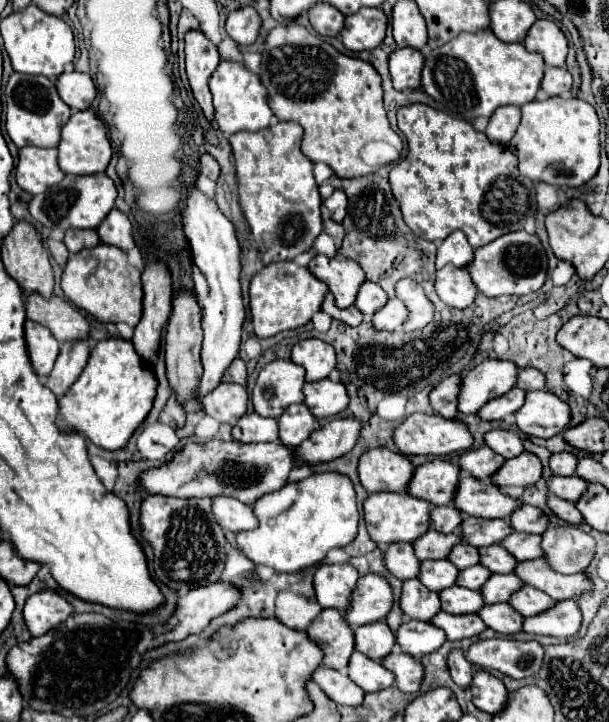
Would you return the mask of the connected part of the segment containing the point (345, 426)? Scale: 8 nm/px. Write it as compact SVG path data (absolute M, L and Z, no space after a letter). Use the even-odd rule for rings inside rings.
M352 418L332 420L322 428L314 430L302 446L294 448L294 456L298 462L304 464L320 464L336 460L354 448L358 434L360 434L358 420Z

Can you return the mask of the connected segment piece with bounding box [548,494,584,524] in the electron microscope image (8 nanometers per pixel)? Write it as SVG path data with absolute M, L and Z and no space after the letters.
M554 494L548 496L548 508L550 508L558 518L566 520L568 524L580 524L580 522L584 522L584 520L582 520L582 514L580 514L578 508L576 508L576 504L572 504L572 502L568 502L568 500L562 500L562 498L554 496Z

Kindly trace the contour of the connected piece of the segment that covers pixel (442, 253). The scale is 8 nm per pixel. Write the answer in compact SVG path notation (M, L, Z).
M462 230L452 232L440 246L436 254L436 268L442 268L446 264L454 264L458 268L464 268L472 262L474 250L470 248L466 236Z

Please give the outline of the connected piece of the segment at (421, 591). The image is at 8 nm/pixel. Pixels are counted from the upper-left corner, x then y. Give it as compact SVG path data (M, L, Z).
M410 578L404 582L400 606L406 618L424 620L424 622L432 620L442 610L438 592L430 592L428 588L422 588L422 582L418 578Z

